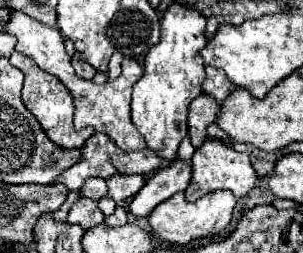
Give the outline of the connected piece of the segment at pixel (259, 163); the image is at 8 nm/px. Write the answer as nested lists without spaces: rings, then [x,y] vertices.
[[[234,143],[232,147],[238,149],[238,151],[248,153],[248,157],[252,159],[252,167],[256,169],[256,173],[258,173],[260,177],[266,177],[266,175],[272,173],[274,163],[276,163],[276,159],[278,159],[276,153],[266,153],[266,151],[256,149],[254,145],[240,145],[240,143]]]

